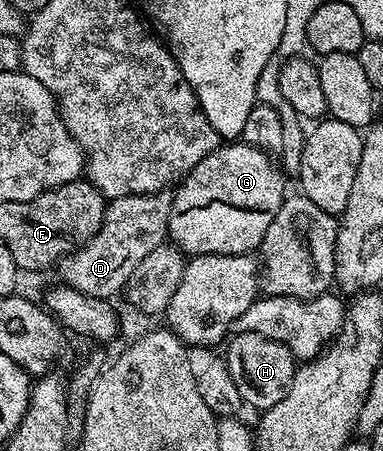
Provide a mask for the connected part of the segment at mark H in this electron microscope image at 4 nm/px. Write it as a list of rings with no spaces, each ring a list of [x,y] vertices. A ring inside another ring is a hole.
[[[254,332],[236,333],[228,344],[229,349],[223,353],[223,359],[227,370],[231,370],[231,382],[235,382],[235,386],[239,386],[242,401],[248,407],[250,404],[251,407],[257,408],[256,410],[275,406],[275,402],[279,402],[279,398],[283,398],[283,394],[287,394],[293,381],[293,375],[296,374],[299,367],[291,350],[287,350],[287,346],[283,346],[283,342],[263,338],[263,334]]]

